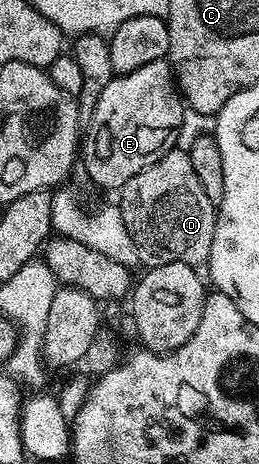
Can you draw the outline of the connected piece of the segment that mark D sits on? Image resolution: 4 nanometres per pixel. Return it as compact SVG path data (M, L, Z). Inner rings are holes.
M176 149L165 150L153 163L146 165L146 169L134 173L134 177L130 177L130 181L126 181L126 185L118 189L120 216L138 249L140 263L148 267L157 267L163 263L207 264L214 241L217 204L212 203L210 197L206 197L198 176L194 174L194 165L190 165L187 150L172 150Z

